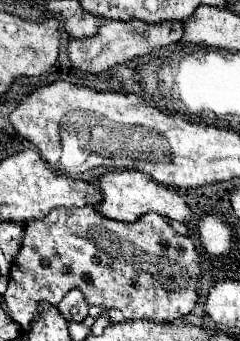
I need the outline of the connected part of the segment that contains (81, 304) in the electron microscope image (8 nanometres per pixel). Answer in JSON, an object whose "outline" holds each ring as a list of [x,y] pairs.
{"outline":[[[80,289],[68,291],[66,297],[58,303],[58,309],[68,321],[82,321],[88,315],[88,305],[86,305]]]}

